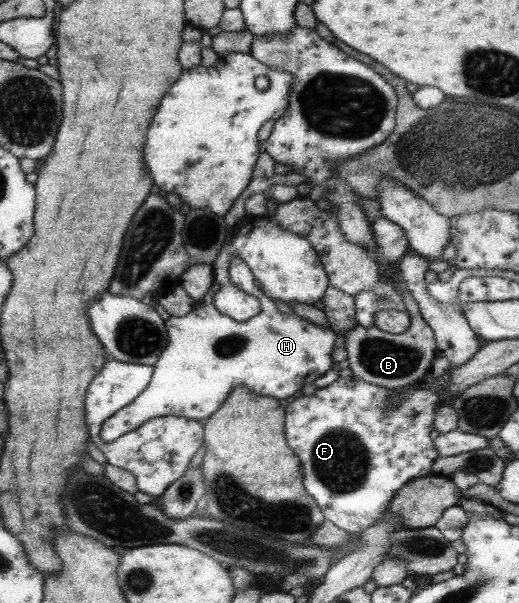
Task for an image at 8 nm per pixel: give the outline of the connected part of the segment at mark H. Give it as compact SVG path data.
M236 257L232 261L230 273L234 284L238 284L242 290L261 298L262 314L242 322L221 313L217 309L216 297L222 287L217 281L207 297L199 302L192 313L184 316L170 316L167 320L168 330L170 330L170 345L155 365L153 381L136 402L125 407L124 410L120 410L108 422L105 422L102 439L112 443L130 431L136 430L148 420L168 415L186 416L205 422L222 409L236 387L248 387L256 395L270 395L270 397L279 400L288 399L288 397L297 396L302 387L314 383L318 377L324 375L326 371L330 371L334 365L332 349L339 340L337 334L330 327L318 326L302 316L282 313L278 309L275 299L263 291L257 275L244 259Z

